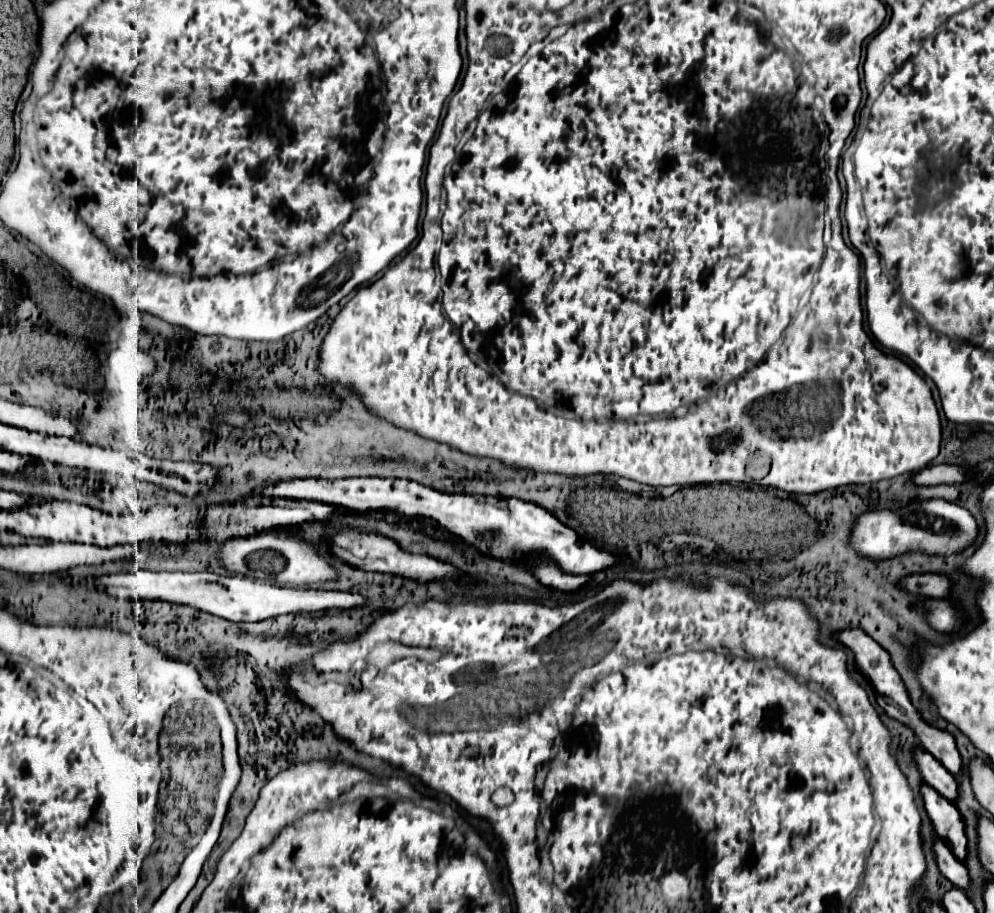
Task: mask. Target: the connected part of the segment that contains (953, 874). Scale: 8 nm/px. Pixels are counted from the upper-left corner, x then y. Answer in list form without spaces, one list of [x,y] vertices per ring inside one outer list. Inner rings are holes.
[[[943,841],[935,843],[935,853],[937,853],[937,865],[941,869],[941,873],[959,889],[971,891],[971,877],[967,867],[945,847]]]

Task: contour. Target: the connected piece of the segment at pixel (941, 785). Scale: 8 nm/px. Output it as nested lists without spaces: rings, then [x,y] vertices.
[[[921,751],[921,755],[917,755],[917,765],[925,783],[929,783],[941,797],[953,803],[959,799],[959,781],[945,767],[941,767],[941,763],[933,755]]]

